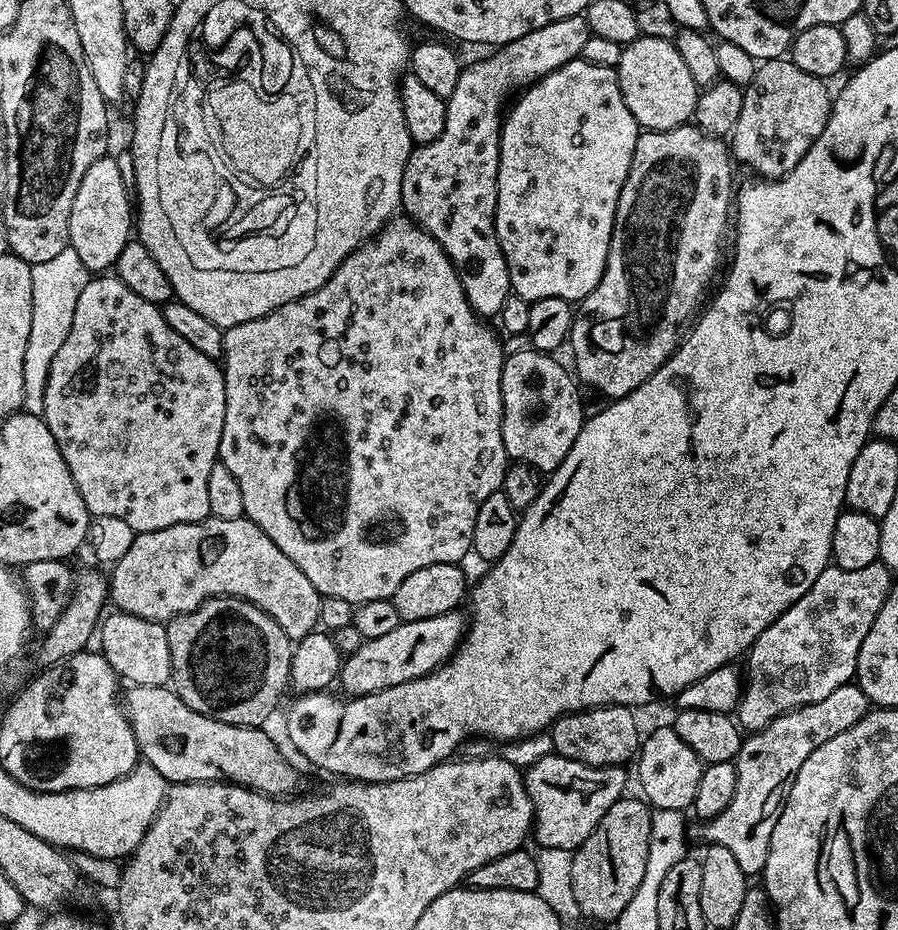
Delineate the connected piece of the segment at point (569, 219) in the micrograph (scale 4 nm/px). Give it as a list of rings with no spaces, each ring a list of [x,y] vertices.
[[[583,58],[546,74],[531,88],[523,89],[515,100],[500,125],[496,183],[496,233],[506,258],[512,292],[529,302],[542,298],[579,302],[598,286],[604,273],[618,198],[630,174],[630,162],[642,129],[622,98],[617,69],[594,66],[594,62]]]

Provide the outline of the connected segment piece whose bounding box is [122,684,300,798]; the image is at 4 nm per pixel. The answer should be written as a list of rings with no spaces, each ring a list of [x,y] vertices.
[[[141,684],[129,687],[129,692],[122,696],[122,707],[134,730],[136,747],[139,755],[147,764],[154,766],[162,778],[172,784],[186,782],[202,782],[203,780],[222,780],[225,784],[241,784],[244,788],[253,788],[263,796],[288,798],[300,784],[300,776],[296,768],[284,757],[284,752],[267,736],[263,727],[243,728],[226,722],[218,722],[214,718],[206,718],[206,714],[198,714],[190,710],[176,695],[171,687],[155,688]]]

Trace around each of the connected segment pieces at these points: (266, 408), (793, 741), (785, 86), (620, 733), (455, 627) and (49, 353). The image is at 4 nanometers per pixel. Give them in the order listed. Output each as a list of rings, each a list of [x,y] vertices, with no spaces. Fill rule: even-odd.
[[[392,218],[385,223],[384,227],[376,233],[375,237],[367,244],[361,244],[354,249],[347,258],[340,263],[338,270],[328,279],[325,284],[318,286],[310,294],[298,298],[294,302],[286,302],[286,306],[278,306],[270,314],[262,318],[254,318],[250,322],[242,322],[238,326],[230,326],[224,329],[224,355],[222,357],[222,367],[224,370],[224,385],[226,386],[226,422],[222,422],[222,438],[220,439],[220,454],[218,457],[222,468],[225,468],[230,475],[236,479],[236,488],[240,491],[240,500],[244,503],[243,515],[247,519],[254,521],[256,525],[264,531],[266,535],[314,582],[314,586],[319,590],[321,596],[333,596],[334,598],[346,598],[346,602],[351,604],[365,604],[375,600],[391,600],[394,590],[402,586],[405,578],[410,578],[414,570],[422,570],[422,566],[434,566],[435,564],[460,564],[464,555],[472,552],[472,539],[474,538],[474,518],[478,518],[478,506],[490,498],[490,494],[500,491],[500,484],[504,481],[504,471],[508,469],[510,457],[508,451],[504,449],[502,442],[502,418],[504,417],[504,403],[502,402],[502,370],[506,359],[506,351],[500,345],[498,337],[492,333],[491,323],[485,322],[477,316],[475,310],[470,306],[466,294],[462,290],[462,282],[456,273],[456,265],[442,250],[442,246],[435,238],[421,228],[414,220]]]
[[[849,682],[838,686],[838,690],[822,698],[822,702],[793,708],[791,712],[774,718],[774,722],[762,730],[745,735],[734,761],[738,774],[734,798],[730,798],[730,806],[726,806],[722,814],[699,825],[703,843],[726,846],[726,850],[734,854],[738,866],[742,866],[745,876],[752,878],[755,872],[756,875],[763,873],[770,850],[770,834],[774,834],[784,799],[798,770],[802,770],[802,762],[806,762],[822,742],[830,742],[830,738],[842,734],[842,730],[850,730],[850,726],[854,726],[854,722],[862,719],[869,710],[870,702],[864,691],[859,684]]]
[[[790,58],[763,61],[752,75],[752,81],[744,88],[742,114],[738,114],[738,122],[730,134],[731,155],[739,163],[741,160],[746,167],[753,168],[760,178],[779,178],[794,170],[794,166],[802,162],[806,150],[810,150],[822,130],[826,130],[828,115],[832,113],[834,96],[831,91],[828,93],[824,84],[827,83],[821,77],[806,74],[806,70]]]
[[[607,704],[601,708],[588,708],[584,712],[570,712],[553,720],[550,729],[552,746],[557,756],[582,762],[595,768],[624,766],[637,755],[642,731],[636,725],[637,713],[621,704]]]
[[[463,611],[447,612],[438,618],[422,618],[418,622],[405,620],[390,634],[382,634],[382,638],[365,640],[354,654],[344,656],[340,665],[338,684],[349,693],[349,697],[365,696],[390,686],[398,686],[407,680],[425,676],[435,668],[445,664],[456,653],[460,641],[466,635],[466,616]]]
[[[71,247],[46,262],[32,265],[30,338],[26,338],[26,358],[22,362],[23,411],[35,416],[44,415],[46,378],[50,378],[50,364],[54,362],[54,354],[58,354],[62,342],[66,342],[66,334],[70,334],[78,298],[82,295],[82,290],[86,290],[89,279],[90,273],[82,264],[78,251]]]

